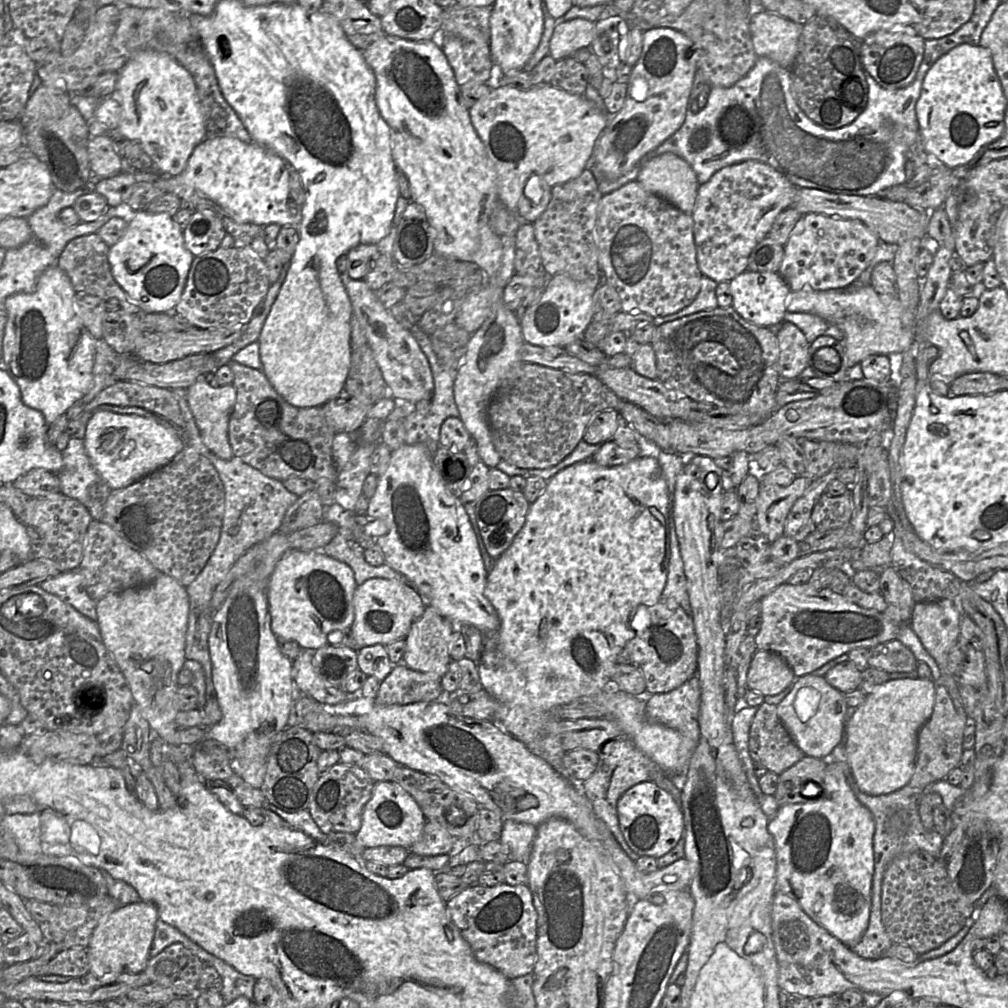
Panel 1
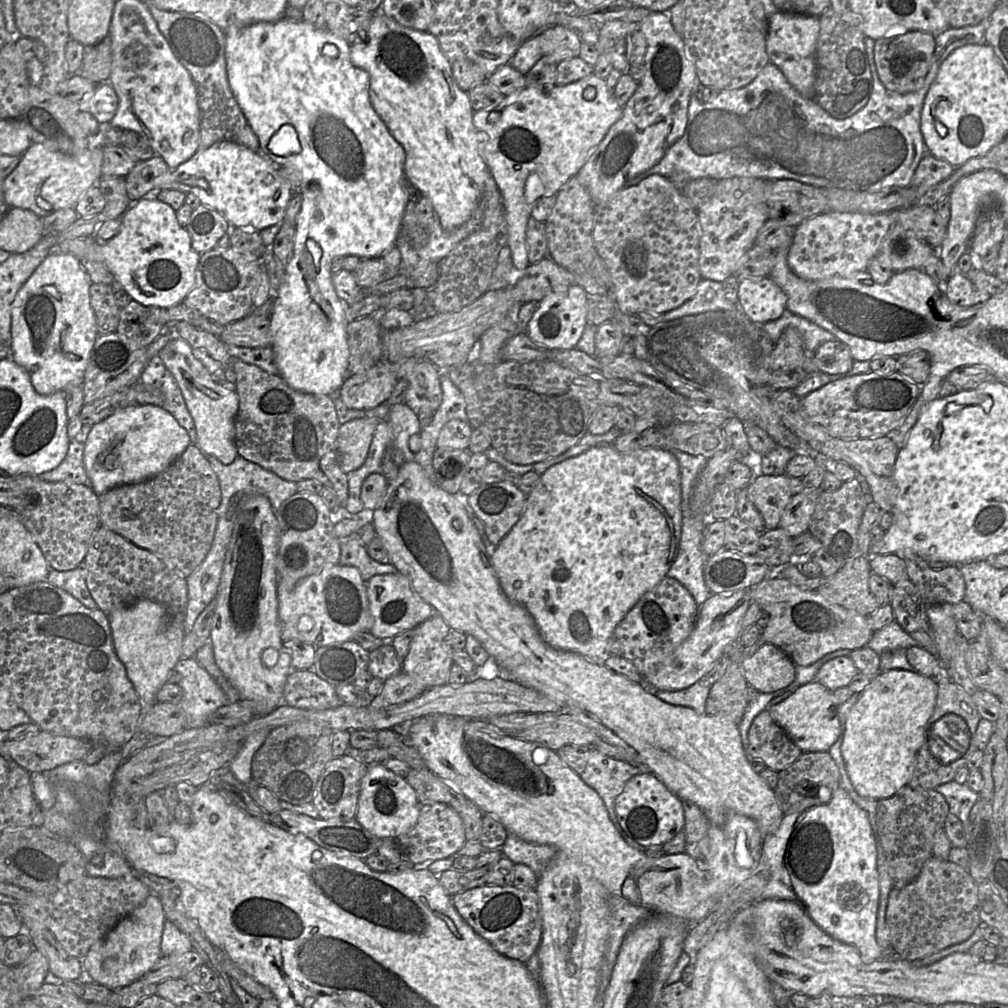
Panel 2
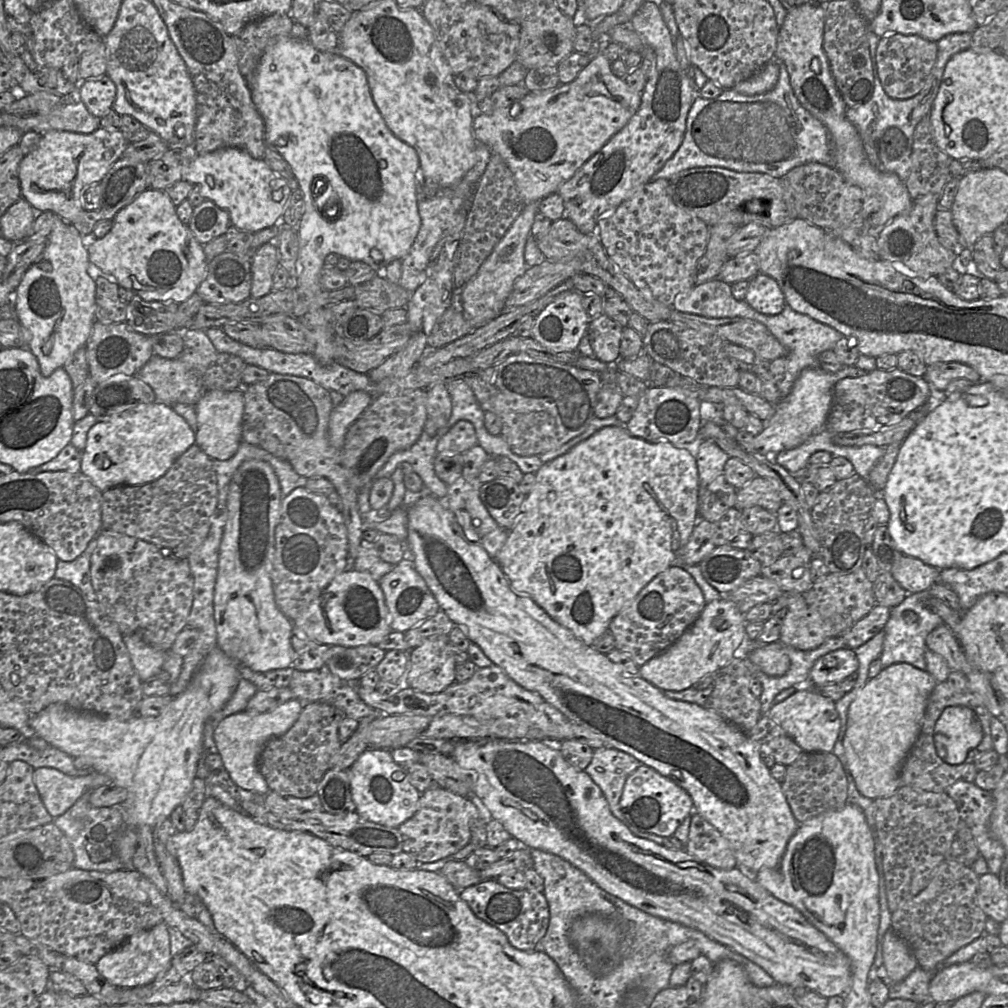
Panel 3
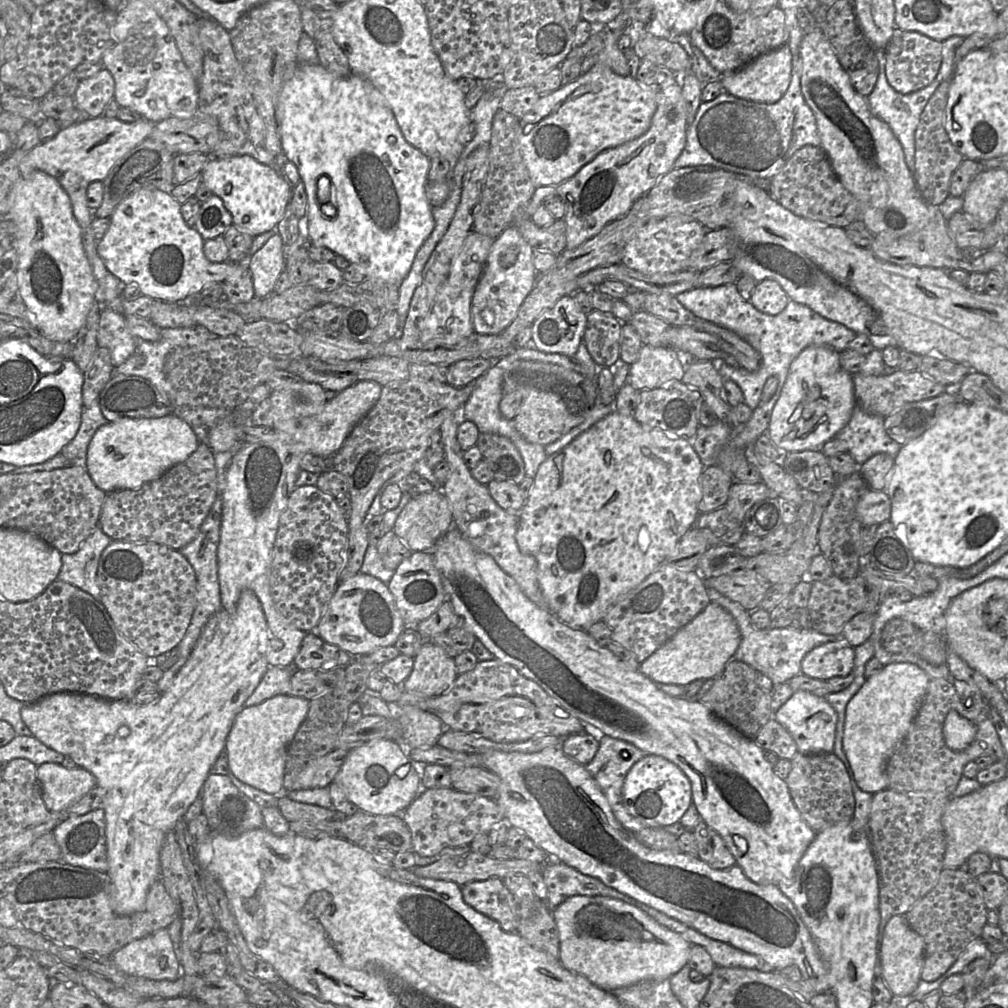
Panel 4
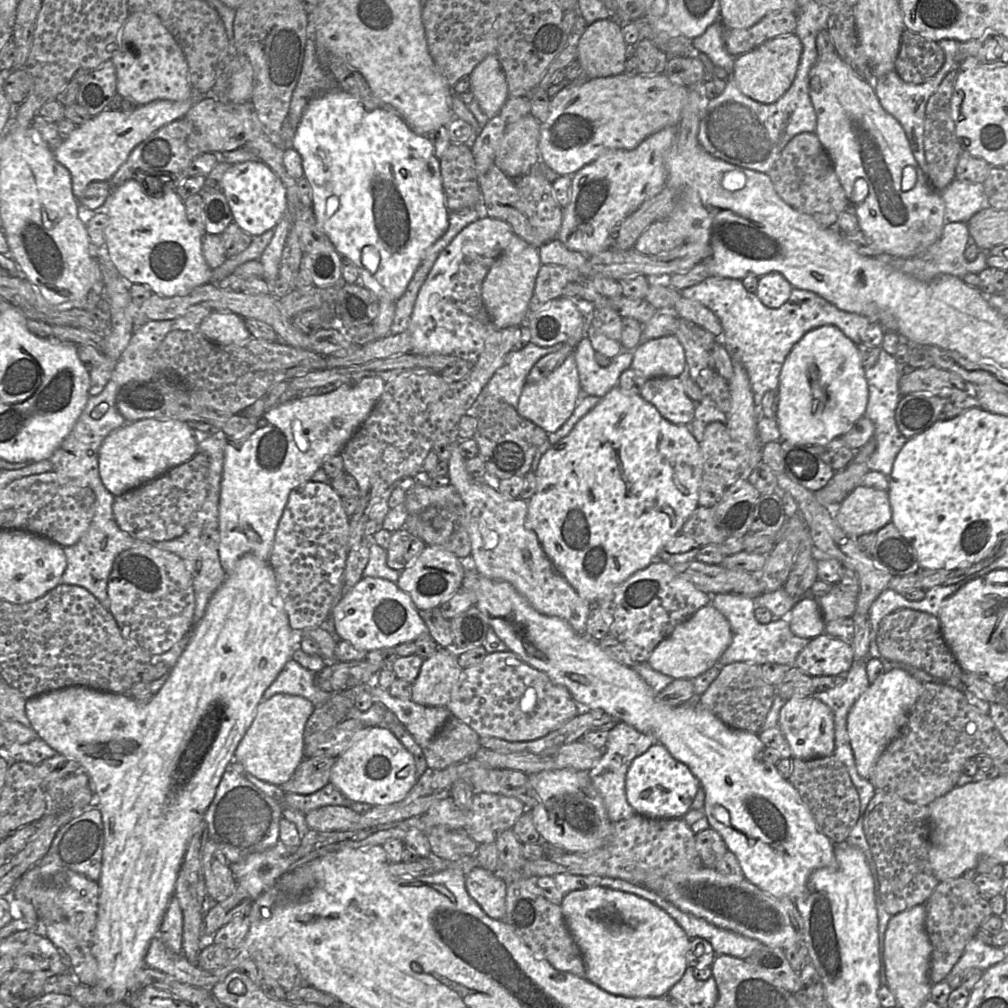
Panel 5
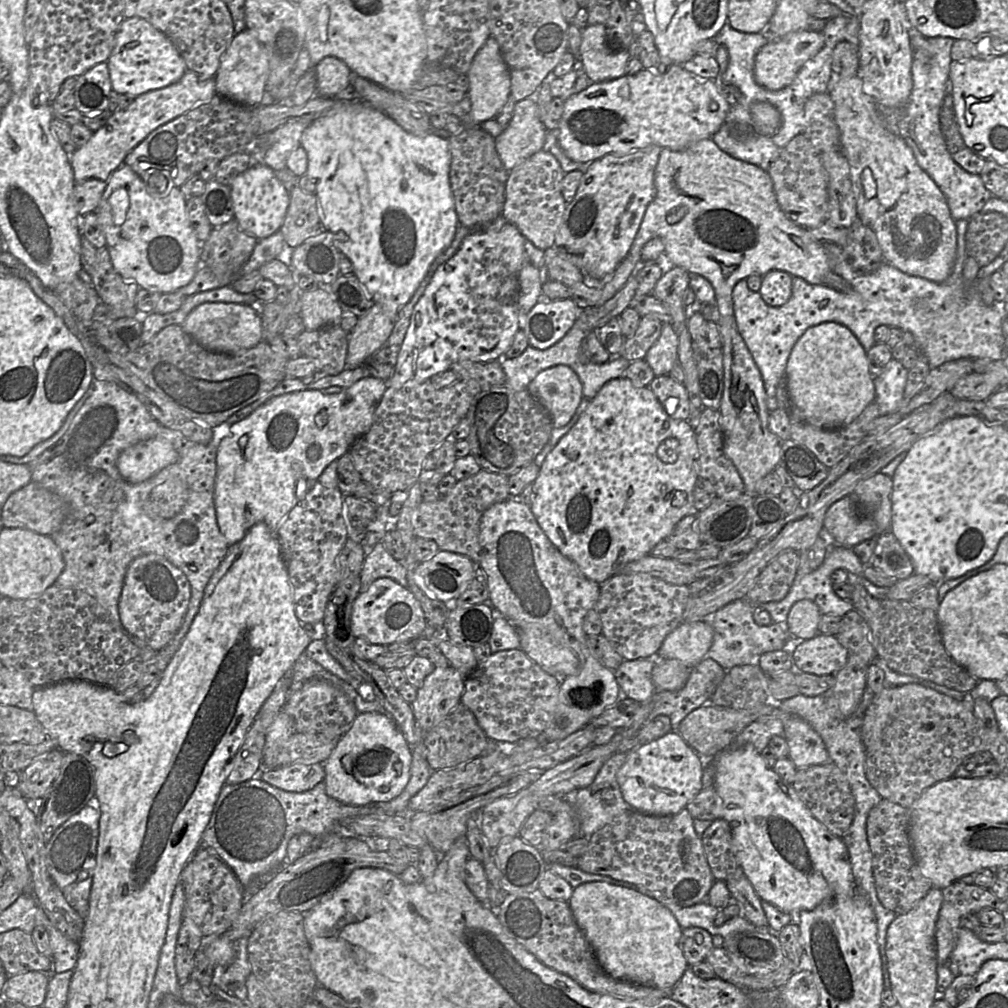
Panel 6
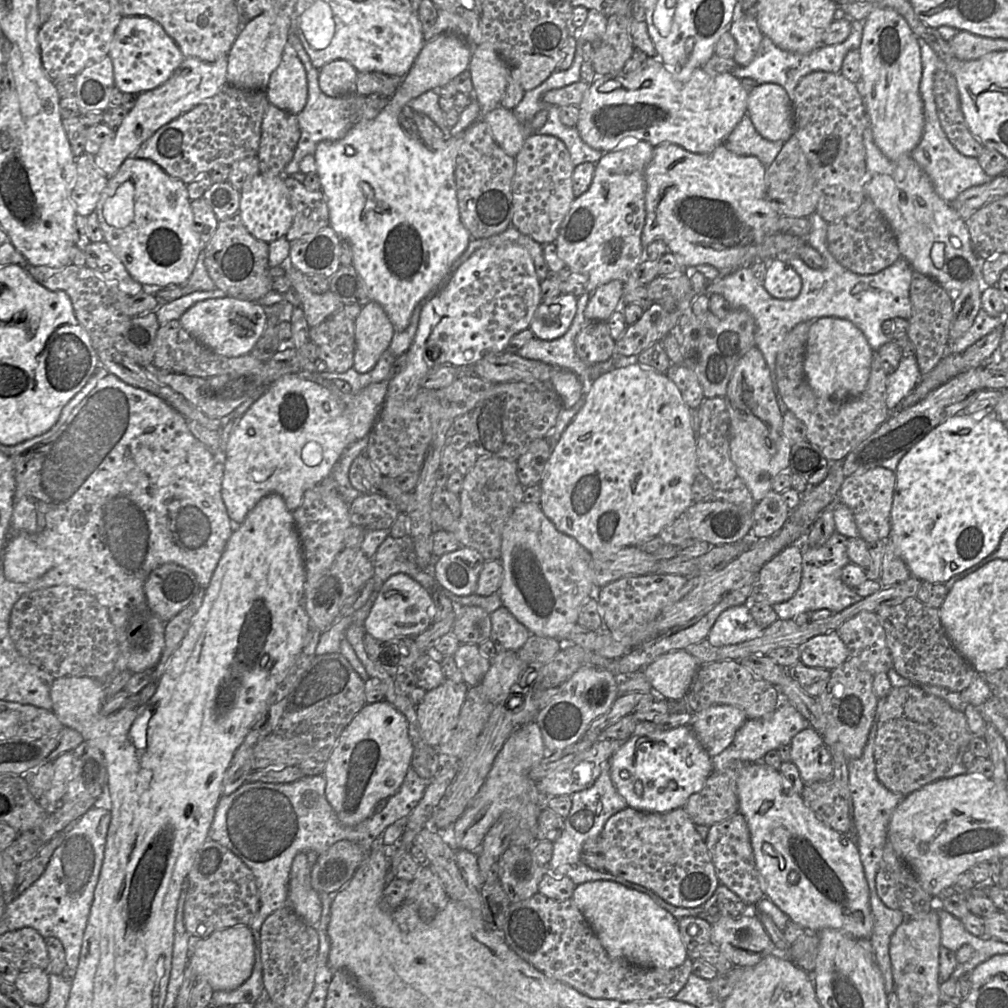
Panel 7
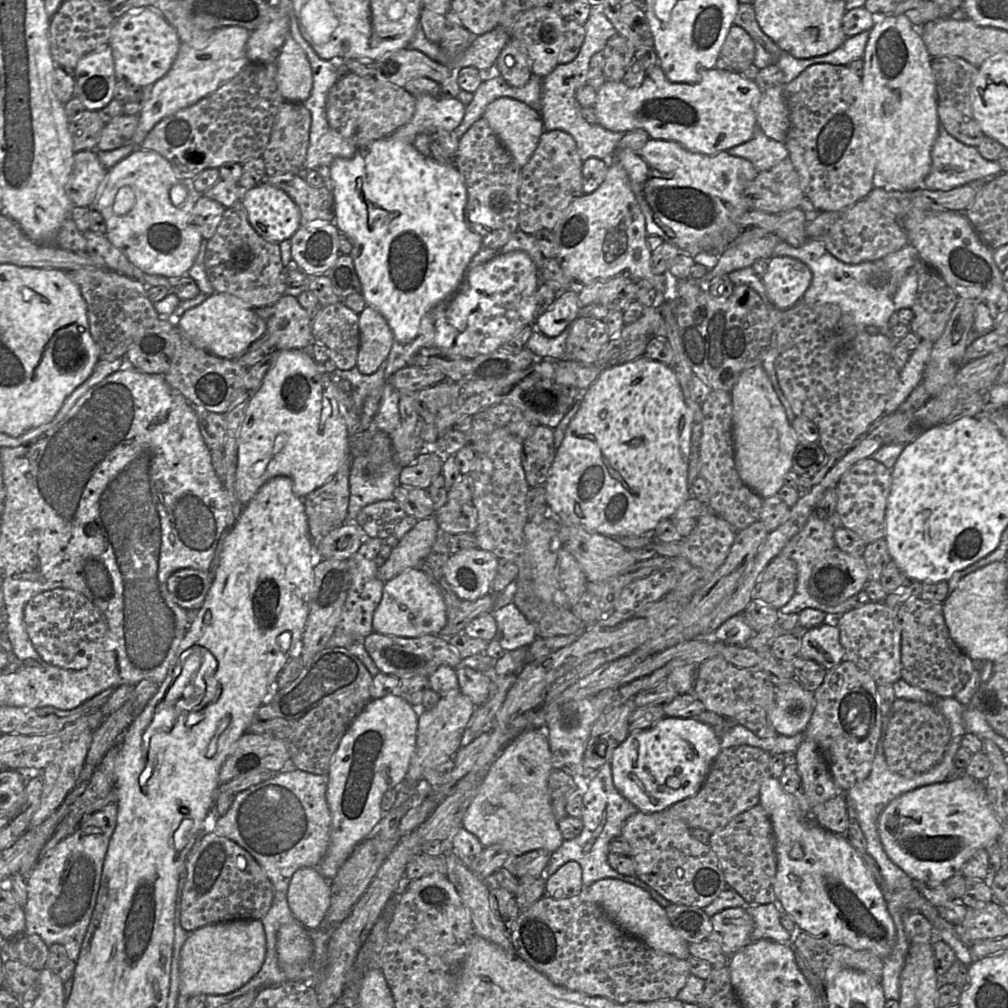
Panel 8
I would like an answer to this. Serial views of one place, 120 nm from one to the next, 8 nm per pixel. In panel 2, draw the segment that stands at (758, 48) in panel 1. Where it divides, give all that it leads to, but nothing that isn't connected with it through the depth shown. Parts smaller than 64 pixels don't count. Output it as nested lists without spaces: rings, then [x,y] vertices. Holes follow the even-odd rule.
[[[777,11],[768,17],[766,51],[769,60],[782,71],[788,82],[809,100],[814,100],[815,97],[815,54],[819,30],[819,16]]]

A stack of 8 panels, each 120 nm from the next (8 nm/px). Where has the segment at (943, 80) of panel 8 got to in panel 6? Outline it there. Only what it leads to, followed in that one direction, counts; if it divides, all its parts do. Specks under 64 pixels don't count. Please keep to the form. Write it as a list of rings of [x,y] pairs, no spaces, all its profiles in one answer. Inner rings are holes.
[[[950,77],[940,110],[940,125],[947,149],[953,160],[964,170],[973,174],[980,174],[986,160],[974,153],[963,140],[954,111]]]

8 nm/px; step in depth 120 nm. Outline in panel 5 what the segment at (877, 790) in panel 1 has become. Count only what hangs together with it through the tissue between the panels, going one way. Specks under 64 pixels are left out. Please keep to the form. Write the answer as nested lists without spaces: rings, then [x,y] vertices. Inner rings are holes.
[[[892,669],[879,676],[856,700],[847,716],[847,732],[858,774],[869,779],[879,756],[894,740],[922,693],[923,684],[903,669]]]

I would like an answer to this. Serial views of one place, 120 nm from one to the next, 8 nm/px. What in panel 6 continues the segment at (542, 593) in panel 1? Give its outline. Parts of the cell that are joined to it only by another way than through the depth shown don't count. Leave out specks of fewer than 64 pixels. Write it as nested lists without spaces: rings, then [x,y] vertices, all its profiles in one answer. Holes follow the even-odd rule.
[[[621,376],[602,386],[576,424],[548,453],[533,482],[534,496],[530,508],[541,529],[559,551],[575,562],[588,579],[601,584],[619,573],[627,563],[651,554],[651,550],[668,537],[680,519],[695,512],[693,490],[697,477],[697,443],[692,422],[672,418],[665,412],[649,386],[635,387],[628,378]]]

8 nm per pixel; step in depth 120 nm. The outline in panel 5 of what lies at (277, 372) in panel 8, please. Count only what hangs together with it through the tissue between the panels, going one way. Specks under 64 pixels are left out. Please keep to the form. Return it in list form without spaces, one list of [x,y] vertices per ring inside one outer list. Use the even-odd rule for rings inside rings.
[[[364,377],[355,384],[342,384],[328,394],[279,403],[260,417],[249,434],[229,439],[219,504],[219,558],[226,574],[247,554],[269,561],[291,491],[310,482],[327,458],[340,454],[371,413],[385,383],[380,377]]]

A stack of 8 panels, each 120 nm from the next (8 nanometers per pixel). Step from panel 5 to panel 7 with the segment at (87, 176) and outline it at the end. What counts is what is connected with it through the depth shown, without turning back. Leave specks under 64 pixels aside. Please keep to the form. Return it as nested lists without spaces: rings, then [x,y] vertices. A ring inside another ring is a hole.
[[[228,56],[215,62],[185,57],[173,75],[161,86],[138,95],[135,106],[128,111],[112,138],[106,140],[94,155],[96,165],[108,176],[113,176],[131,156],[160,127],[216,95],[227,83]]]

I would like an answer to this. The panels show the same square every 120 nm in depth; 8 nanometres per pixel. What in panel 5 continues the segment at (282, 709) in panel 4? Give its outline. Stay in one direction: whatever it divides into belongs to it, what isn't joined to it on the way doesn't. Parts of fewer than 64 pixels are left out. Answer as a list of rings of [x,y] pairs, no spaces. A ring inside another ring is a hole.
[[[276,694],[263,700],[235,750],[234,759],[254,777],[274,785],[284,784],[305,758],[304,729],[314,708],[309,700],[300,696]]]

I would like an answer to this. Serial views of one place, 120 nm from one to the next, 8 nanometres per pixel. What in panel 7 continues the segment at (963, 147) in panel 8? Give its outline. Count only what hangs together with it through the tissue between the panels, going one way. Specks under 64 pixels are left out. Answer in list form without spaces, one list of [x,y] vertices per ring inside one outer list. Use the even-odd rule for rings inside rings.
[[[917,37],[920,47],[922,76],[919,86],[920,95],[924,105],[924,130],[919,144],[911,152],[911,157],[926,172],[931,179],[938,195],[944,201],[950,203],[962,191],[972,186],[981,185],[991,181],[992,177],[987,175],[980,166],[978,159],[961,154],[948,140],[944,133],[937,114],[934,98],[934,74],[939,68],[939,57],[928,43]]]

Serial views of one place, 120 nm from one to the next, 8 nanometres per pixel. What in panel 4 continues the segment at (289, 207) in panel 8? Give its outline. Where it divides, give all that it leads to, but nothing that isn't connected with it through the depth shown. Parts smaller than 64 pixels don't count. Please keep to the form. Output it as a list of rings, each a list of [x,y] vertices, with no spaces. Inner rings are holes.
[[[249,155],[211,158],[200,175],[201,182],[222,199],[232,216],[232,224],[252,237],[278,224],[292,196],[292,185],[281,173]]]

